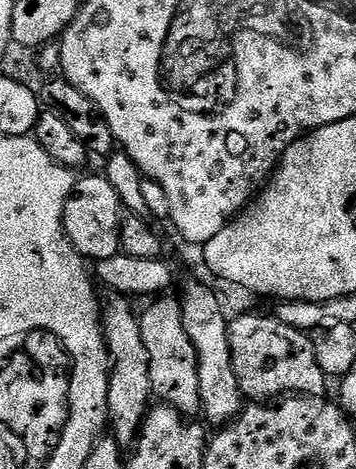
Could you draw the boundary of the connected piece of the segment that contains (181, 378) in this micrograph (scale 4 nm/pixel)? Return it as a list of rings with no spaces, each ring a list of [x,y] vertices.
[[[171,297],[156,298],[152,302],[155,304],[139,315],[141,341],[145,341],[145,349],[149,349],[151,390],[160,404],[177,409],[185,417],[195,417],[203,409],[197,353],[193,341],[189,341],[189,333],[185,333],[182,302],[178,298],[167,298]]]

